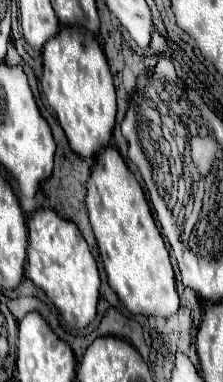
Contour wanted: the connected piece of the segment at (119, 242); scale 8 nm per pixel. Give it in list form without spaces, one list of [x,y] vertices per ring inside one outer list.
[[[112,146],[104,148],[96,156],[92,174],[88,178],[86,208],[100,248],[100,258],[108,274],[108,282],[124,306],[132,314],[142,316],[174,314],[180,306],[180,300],[176,294],[176,278],[170,252],[164,246],[142,186],[122,160],[120,152]]]

